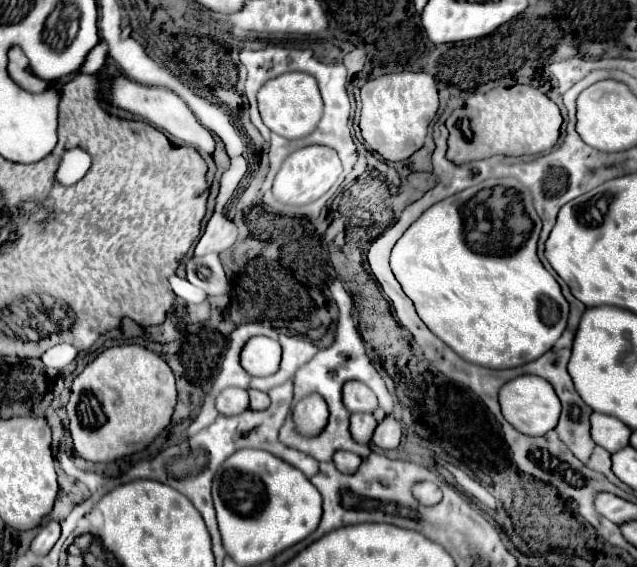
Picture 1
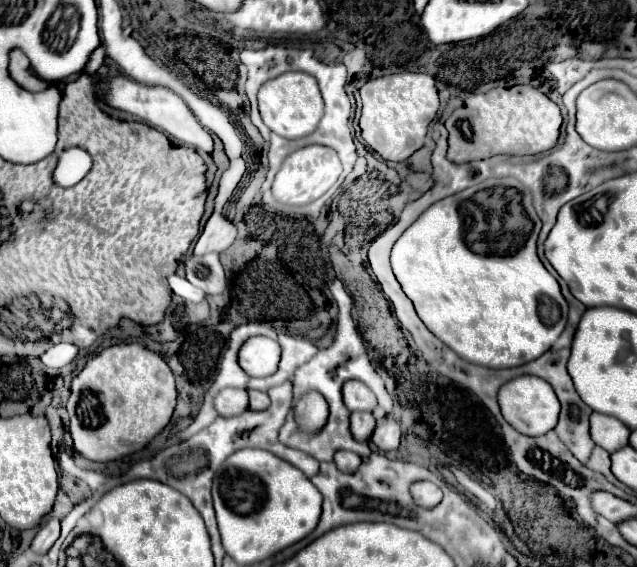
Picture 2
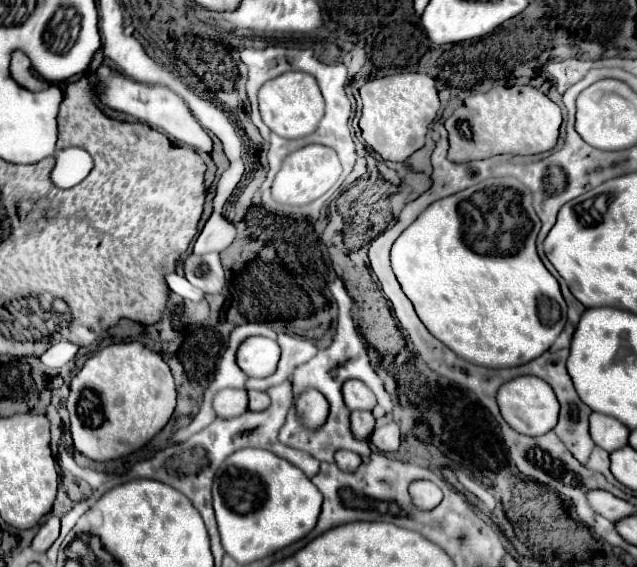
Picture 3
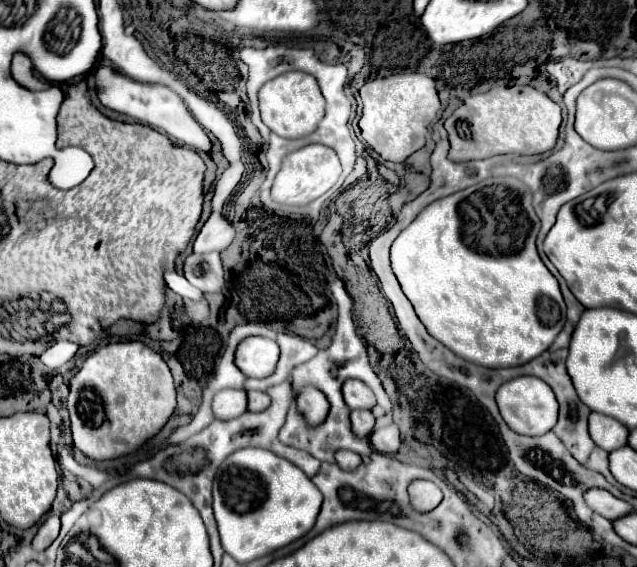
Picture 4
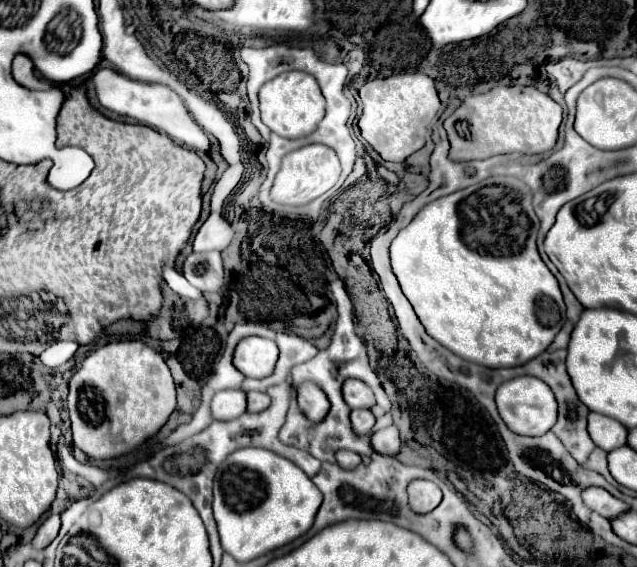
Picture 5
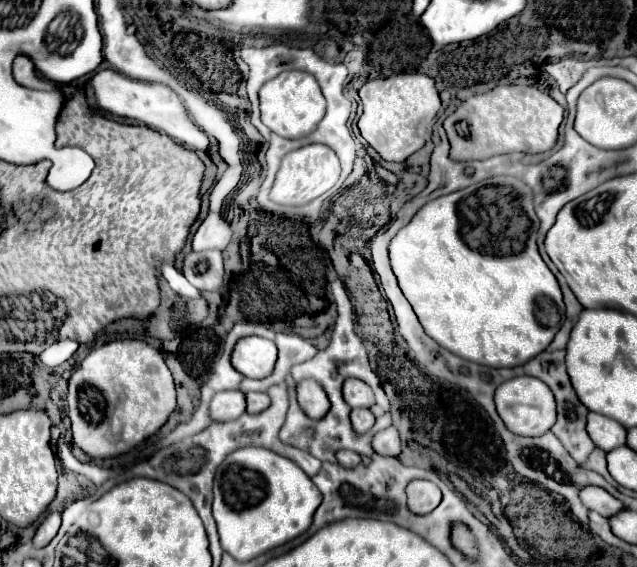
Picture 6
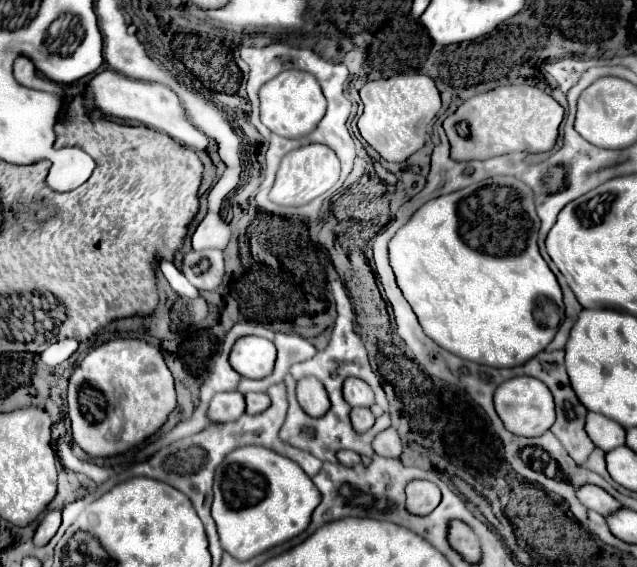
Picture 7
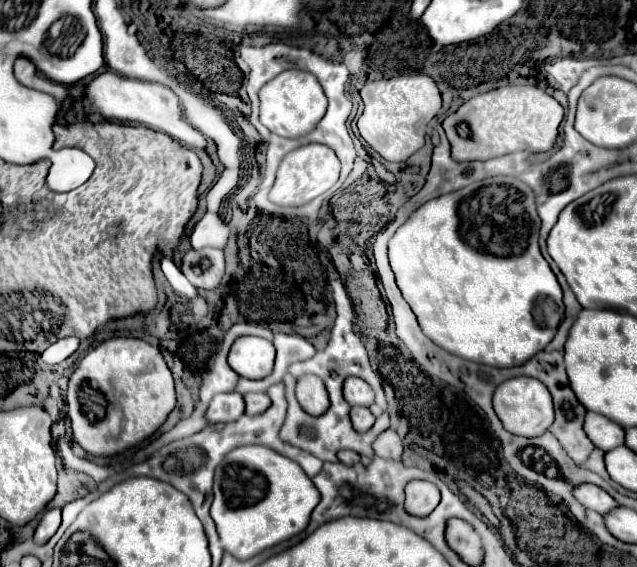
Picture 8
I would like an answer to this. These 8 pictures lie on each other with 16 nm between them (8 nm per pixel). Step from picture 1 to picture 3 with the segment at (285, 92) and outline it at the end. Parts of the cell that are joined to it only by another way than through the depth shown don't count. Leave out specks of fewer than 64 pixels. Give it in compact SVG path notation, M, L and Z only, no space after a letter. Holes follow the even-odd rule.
M286 72L274 80L268 80L260 92L262 122L282 138L304 138L312 134L324 116L324 98L316 84L316 78L304 72Z

